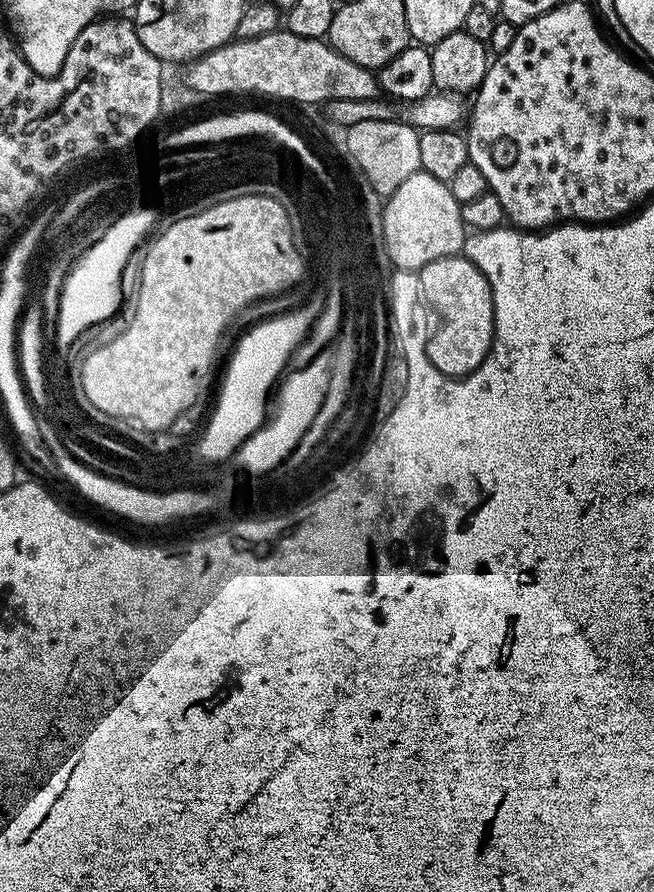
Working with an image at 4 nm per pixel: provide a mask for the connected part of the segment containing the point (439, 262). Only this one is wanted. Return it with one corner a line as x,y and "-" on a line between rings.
465,255
436,259
420,268
417,289
423,303
436,311
442,324
425,341
431,364
450,378
468,375
489,354
493,334
493,294
489,280

